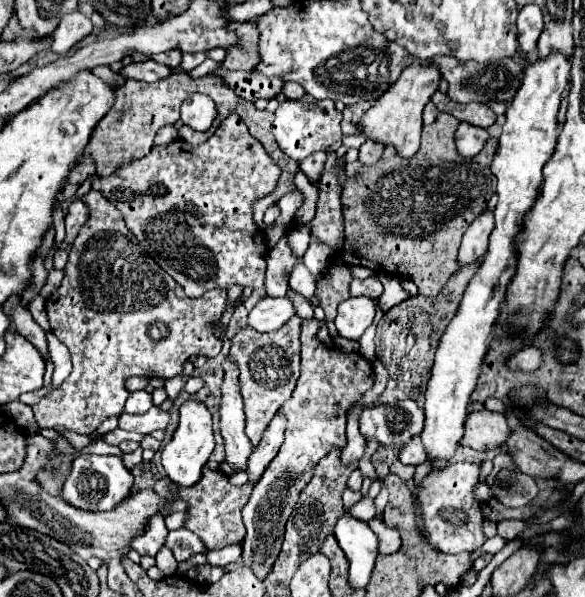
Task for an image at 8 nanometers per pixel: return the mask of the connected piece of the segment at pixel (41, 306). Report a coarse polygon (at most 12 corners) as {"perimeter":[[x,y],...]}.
{"perimeter":[[35,296],[29,302],[33,320],[49,332],[45,300]]}

